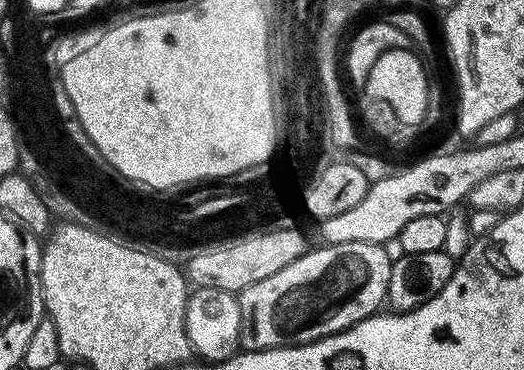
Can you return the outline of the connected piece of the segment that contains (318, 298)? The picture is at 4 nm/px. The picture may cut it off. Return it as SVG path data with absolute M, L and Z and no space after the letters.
M347 240L345 243L328 243L322 247L313 246L302 257L282 265L278 273L254 281L238 293L240 305L240 347L245 351L265 351L309 342L317 338L316 322L327 317L331 311L344 307L357 299L360 303L376 303L385 298L388 289L393 256L388 256L388 247L383 243L366 240Z

